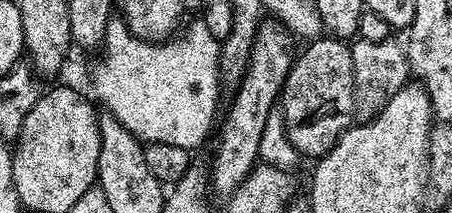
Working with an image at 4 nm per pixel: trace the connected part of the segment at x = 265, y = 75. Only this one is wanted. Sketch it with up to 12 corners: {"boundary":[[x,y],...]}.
{"boundary":[[281,22],[257,29],[221,126],[211,182],[231,192],[257,153],[293,67]]}

